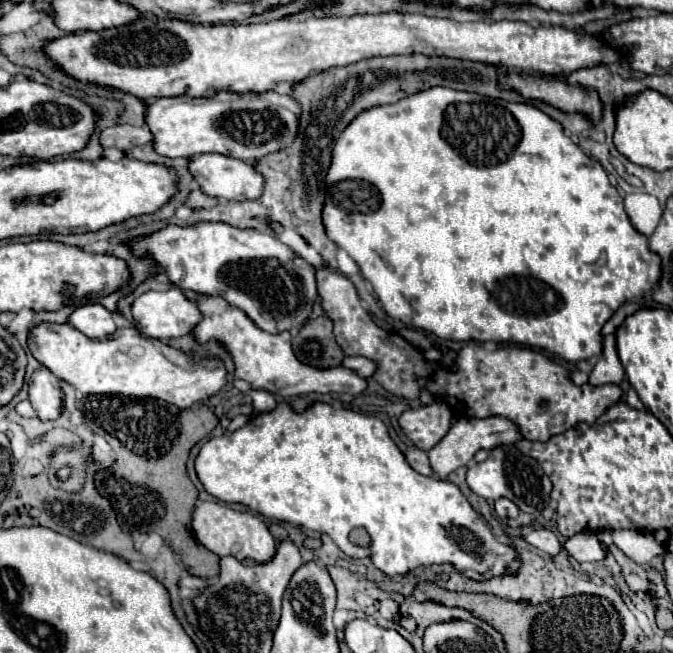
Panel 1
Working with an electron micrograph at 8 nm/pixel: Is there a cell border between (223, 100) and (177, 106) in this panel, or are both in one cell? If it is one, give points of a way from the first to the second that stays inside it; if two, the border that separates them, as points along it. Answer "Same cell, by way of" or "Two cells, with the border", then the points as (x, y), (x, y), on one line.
Same cell, by way of (203, 113)

